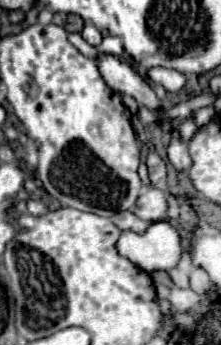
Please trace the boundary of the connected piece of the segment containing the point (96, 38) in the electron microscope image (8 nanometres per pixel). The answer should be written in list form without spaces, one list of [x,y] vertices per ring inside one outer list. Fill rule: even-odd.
[[[84,23],[84,29],[82,29],[82,33],[80,33],[90,45],[94,45],[94,47],[98,47],[100,45],[100,41],[102,41],[102,35],[100,35],[100,31],[92,25],[92,23]]]

